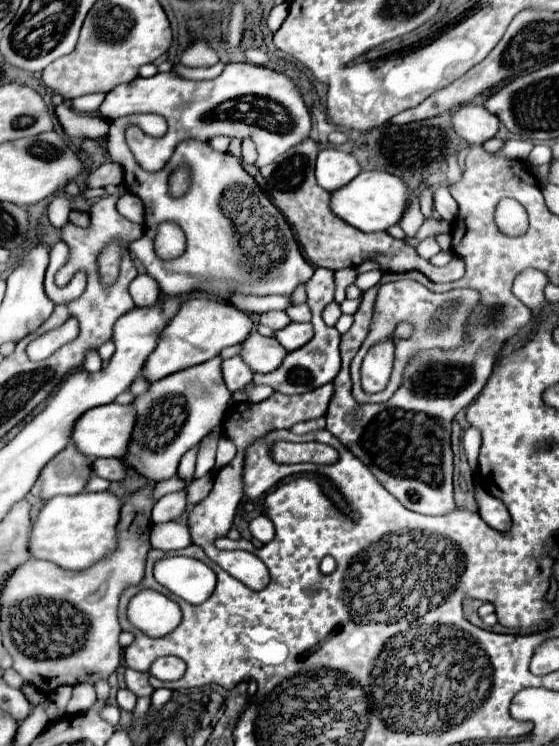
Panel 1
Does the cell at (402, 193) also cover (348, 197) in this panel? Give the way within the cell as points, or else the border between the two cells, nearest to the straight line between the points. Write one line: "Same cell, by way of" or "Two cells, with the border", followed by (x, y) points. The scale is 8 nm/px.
Same cell, by way of (375, 191)

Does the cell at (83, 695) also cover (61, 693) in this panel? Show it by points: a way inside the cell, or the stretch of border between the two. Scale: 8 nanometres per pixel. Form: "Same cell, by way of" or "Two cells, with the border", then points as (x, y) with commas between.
Two cells, with the border (67, 713), (66, 706), (70, 701), (73, 692), (73, 687)

